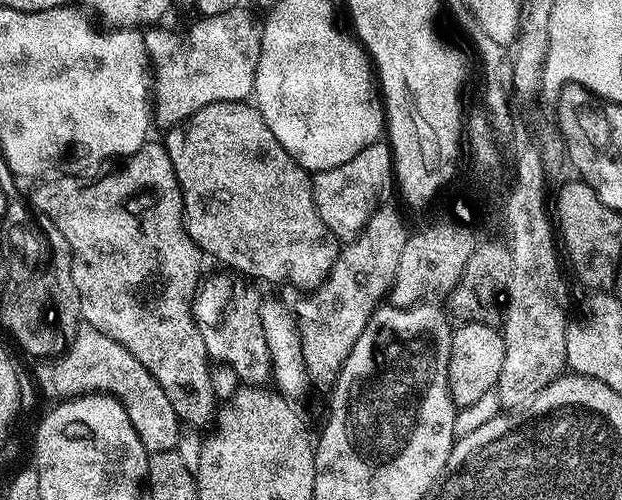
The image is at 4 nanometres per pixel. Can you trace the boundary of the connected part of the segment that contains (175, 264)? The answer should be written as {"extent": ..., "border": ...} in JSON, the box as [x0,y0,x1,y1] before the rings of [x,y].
{"extent":[32,140,218,427],"border":[[[155,140],[145,142],[142,148],[138,148],[138,152],[129,154],[127,158],[113,166],[116,167],[109,174],[104,174],[97,182],[88,182],[85,186],[80,186],[80,182],[76,178],[56,178],[53,182],[44,182],[33,192],[32,202],[37,206],[37,211],[40,214],[45,214],[54,222],[55,227],[66,236],[67,243],[70,244],[72,275],[74,276],[74,288],[78,288],[78,296],[80,297],[81,319],[87,325],[98,328],[98,332],[106,332],[106,336],[110,336],[110,340],[118,340],[118,344],[122,344],[122,348],[126,348],[126,352],[130,352],[130,356],[134,356],[134,360],[138,360],[138,364],[142,364],[142,368],[146,368],[146,372],[150,372],[150,376],[154,376],[154,380],[158,380],[158,384],[162,384],[162,392],[166,392],[166,396],[170,396],[170,404],[174,404],[174,412],[180,417],[180,421],[185,427],[211,427],[218,414],[218,401],[212,387],[213,371],[208,370],[210,359],[206,345],[203,344],[202,334],[198,330],[198,324],[195,322],[195,316],[192,314],[196,291],[202,281],[200,269],[203,268],[204,262],[206,263],[206,255],[203,250],[198,248],[198,244],[194,244],[194,240],[184,227],[184,205],[182,204],[180,185],[174,176],[174,166],[170,164],[166,148]]]}

